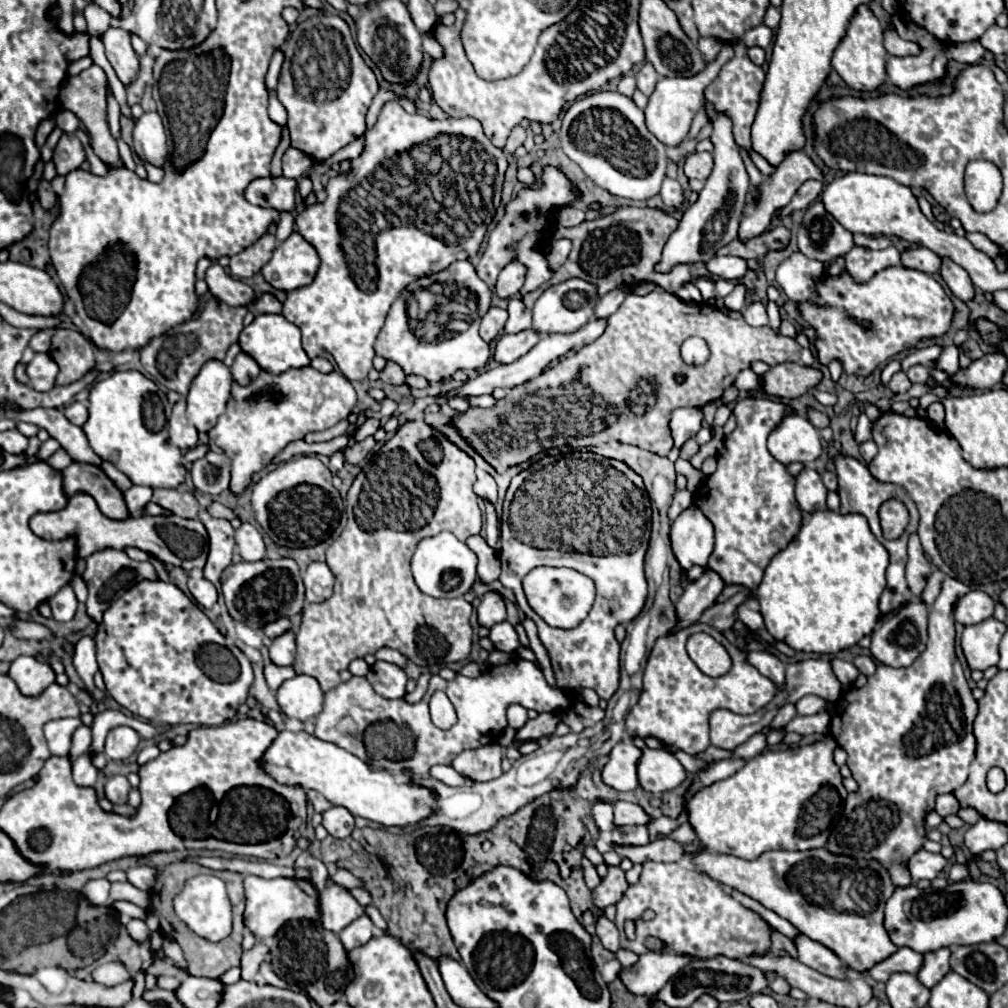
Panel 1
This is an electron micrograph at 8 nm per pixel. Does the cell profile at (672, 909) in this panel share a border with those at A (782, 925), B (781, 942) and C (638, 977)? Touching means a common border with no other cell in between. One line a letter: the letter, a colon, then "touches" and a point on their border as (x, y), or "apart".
A: touches (749, 908)
B: touches (771, 939)
C: touches (677, 954)

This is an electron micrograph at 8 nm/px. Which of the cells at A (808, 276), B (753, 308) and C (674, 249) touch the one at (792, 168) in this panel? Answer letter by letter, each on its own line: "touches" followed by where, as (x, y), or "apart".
A: apart
B: apart
C: touches (741, 216)

